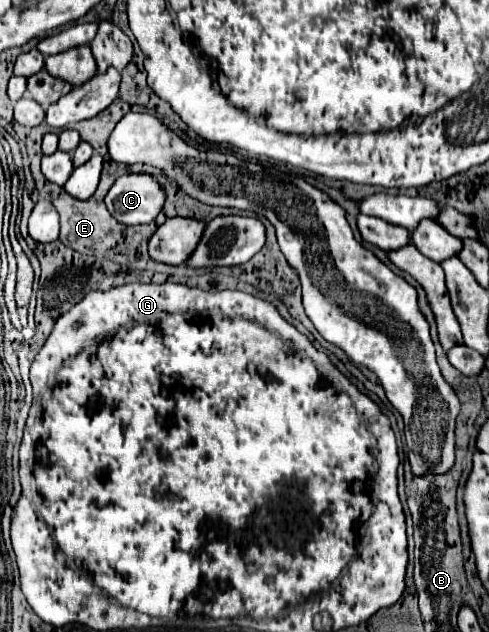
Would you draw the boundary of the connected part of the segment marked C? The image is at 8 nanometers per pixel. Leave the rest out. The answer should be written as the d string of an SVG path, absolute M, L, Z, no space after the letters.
M124 174L106 196L108 212L122 224L148 224L162 210L166 192L152 174Z

